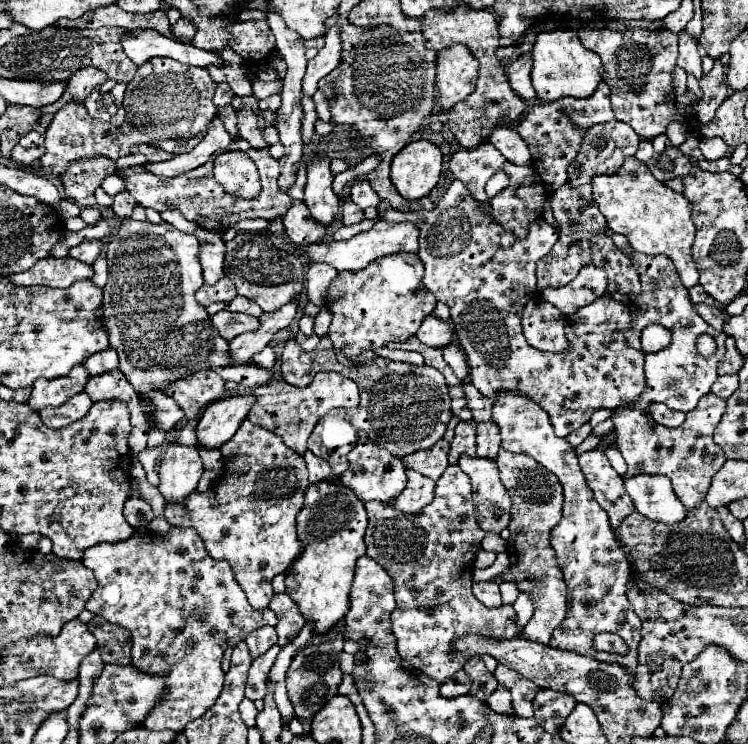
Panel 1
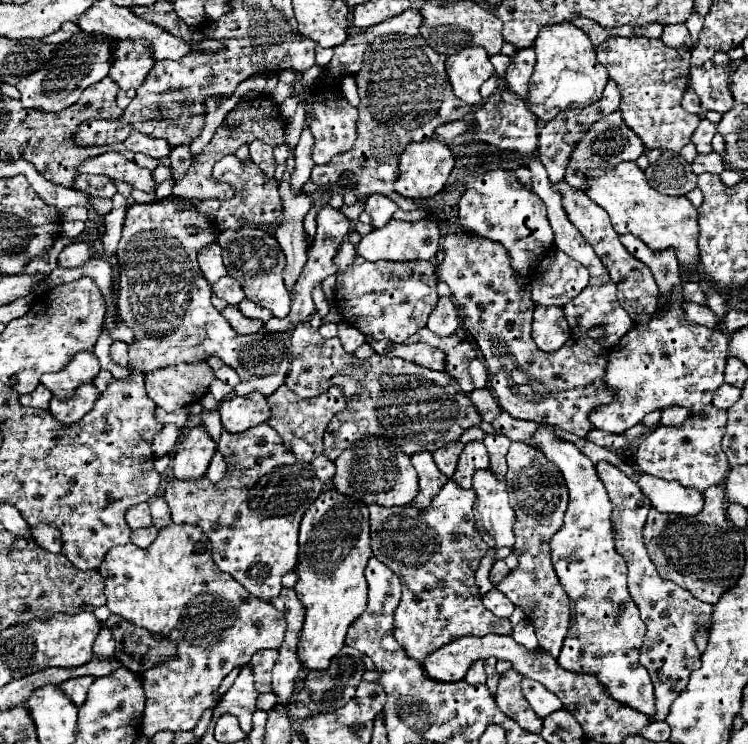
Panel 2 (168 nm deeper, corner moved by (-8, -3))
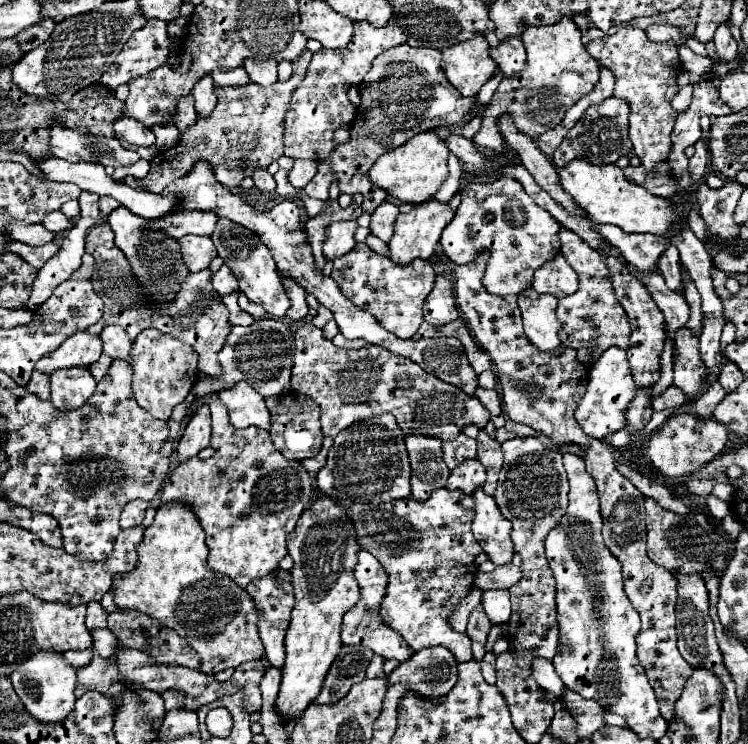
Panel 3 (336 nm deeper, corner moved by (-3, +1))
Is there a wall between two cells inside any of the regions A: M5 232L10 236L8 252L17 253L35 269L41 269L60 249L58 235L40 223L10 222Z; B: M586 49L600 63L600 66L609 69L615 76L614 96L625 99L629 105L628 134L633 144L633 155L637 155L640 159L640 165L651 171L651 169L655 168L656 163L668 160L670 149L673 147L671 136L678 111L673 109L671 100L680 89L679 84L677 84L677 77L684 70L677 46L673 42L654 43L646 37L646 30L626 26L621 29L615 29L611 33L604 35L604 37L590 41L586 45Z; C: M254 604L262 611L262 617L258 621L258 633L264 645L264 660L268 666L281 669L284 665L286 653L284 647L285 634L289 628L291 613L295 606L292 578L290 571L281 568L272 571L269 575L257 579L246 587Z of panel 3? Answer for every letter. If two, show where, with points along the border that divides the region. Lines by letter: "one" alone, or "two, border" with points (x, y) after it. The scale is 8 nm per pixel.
A: two, border (10, 240), (18, 240), (31, 245), (40, 245), (54, 239), (56, 240)
B: one
C: one

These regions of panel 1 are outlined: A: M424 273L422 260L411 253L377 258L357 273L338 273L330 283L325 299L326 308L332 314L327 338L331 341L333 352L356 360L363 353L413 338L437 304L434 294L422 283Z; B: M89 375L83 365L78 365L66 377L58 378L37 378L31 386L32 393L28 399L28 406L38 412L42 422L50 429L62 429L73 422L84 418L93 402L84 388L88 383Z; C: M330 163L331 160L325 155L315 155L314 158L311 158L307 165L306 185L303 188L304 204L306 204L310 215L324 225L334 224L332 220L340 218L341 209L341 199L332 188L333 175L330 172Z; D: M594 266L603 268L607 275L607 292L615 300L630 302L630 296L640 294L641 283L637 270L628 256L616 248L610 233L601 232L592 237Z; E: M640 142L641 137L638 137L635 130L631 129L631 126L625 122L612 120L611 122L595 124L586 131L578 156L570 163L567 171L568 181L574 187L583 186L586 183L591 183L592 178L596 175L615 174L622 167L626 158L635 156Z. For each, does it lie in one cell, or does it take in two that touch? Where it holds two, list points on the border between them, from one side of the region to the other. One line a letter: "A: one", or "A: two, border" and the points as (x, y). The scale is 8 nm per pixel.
A: one
B: two, border (83, 391), (76, 393), (60, 405), (47, 406), (37, 411)
C: one
D: one
E: one

